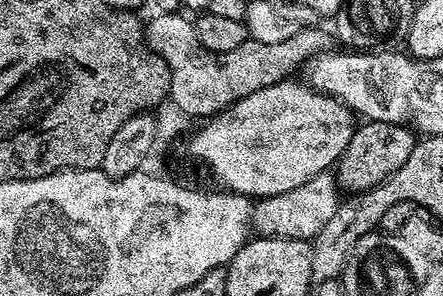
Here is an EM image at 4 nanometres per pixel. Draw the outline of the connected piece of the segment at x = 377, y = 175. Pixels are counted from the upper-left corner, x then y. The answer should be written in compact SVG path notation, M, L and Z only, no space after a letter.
M365 121L354 128L349 146L343 151L343 155L337 160L335 176L337 184L346 194L362 193L387 179L403 163L407 161L407 155L416 147L418 138L414 130L407 125L395 123L383 123L382 121Z

